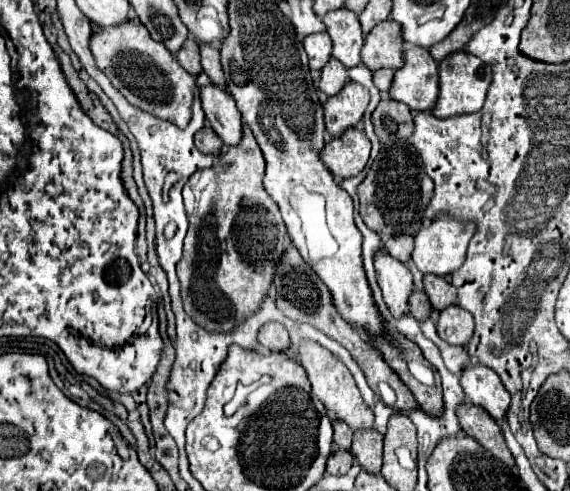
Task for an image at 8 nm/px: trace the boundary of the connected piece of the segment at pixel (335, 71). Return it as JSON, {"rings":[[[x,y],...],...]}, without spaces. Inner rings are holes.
{"rings":[[[330,59],[324,69],[322,69],[322,77],[320,77],[320,91],[324,91],[326,95],[336,95],[342,85],[348,81],[348,69],[338,61],[338,59]]]}

